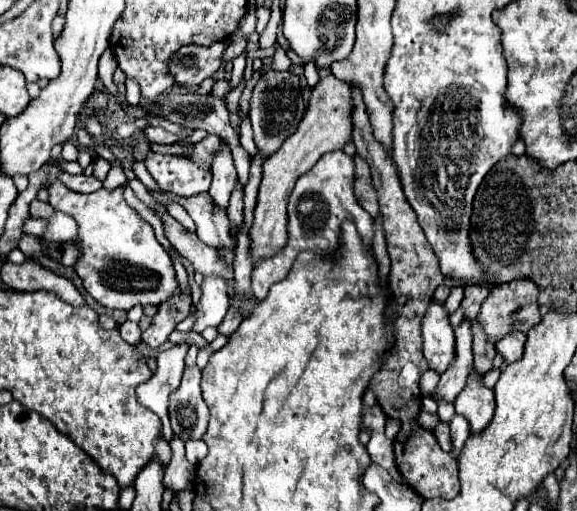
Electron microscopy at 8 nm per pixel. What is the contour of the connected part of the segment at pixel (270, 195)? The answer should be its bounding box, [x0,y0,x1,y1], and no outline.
[249,75,351,263]

